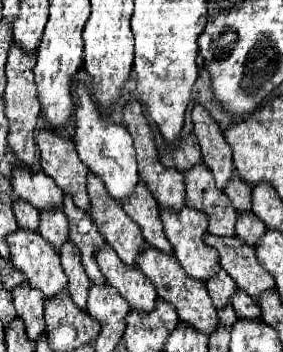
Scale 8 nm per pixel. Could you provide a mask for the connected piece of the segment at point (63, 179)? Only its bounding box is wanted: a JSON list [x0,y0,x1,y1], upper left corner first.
[37,129,89,213]

